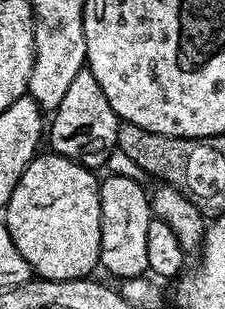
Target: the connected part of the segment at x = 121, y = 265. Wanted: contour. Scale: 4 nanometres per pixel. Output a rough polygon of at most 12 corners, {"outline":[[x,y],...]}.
{"outline":[[102,177],[102,271],[119,280],[149,262],[148,189]]}

